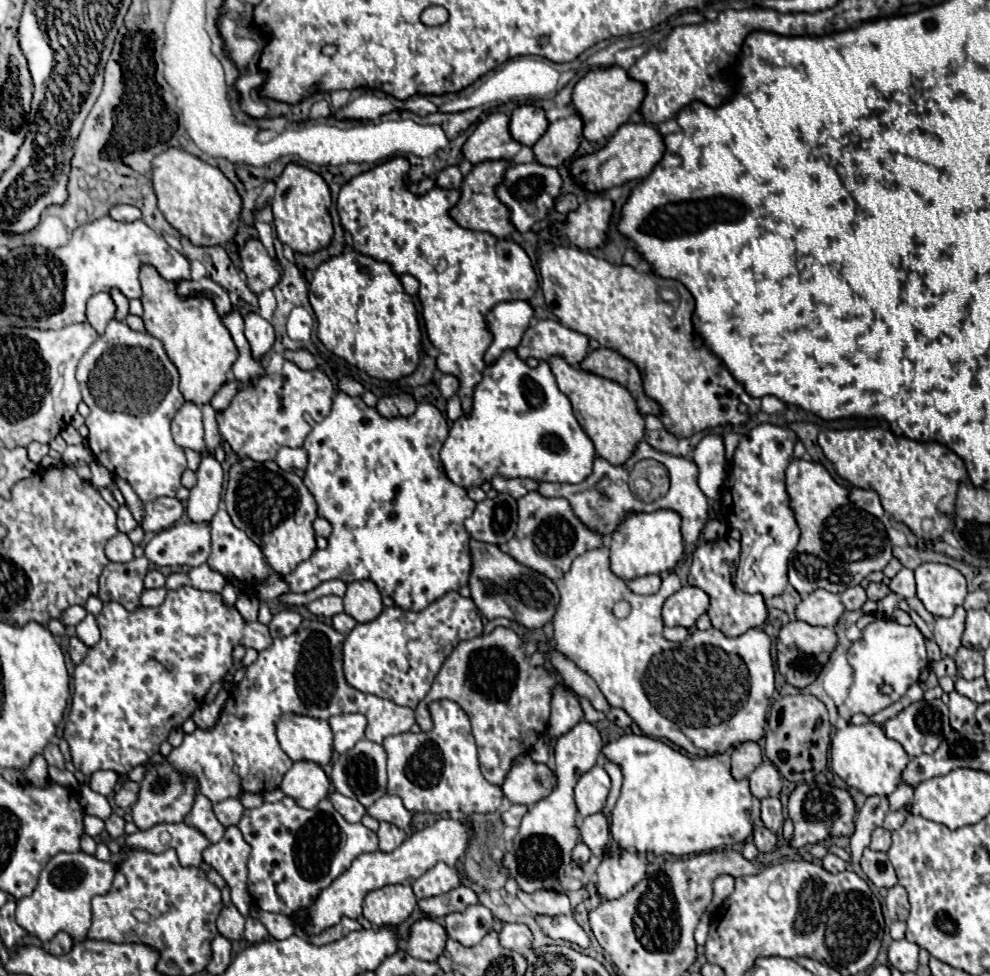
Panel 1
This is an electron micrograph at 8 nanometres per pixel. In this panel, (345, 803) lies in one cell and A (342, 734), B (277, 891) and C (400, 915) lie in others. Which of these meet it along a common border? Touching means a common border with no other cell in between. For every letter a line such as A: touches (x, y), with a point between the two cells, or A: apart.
A: apart
B: touches (341, 814)
C: apart

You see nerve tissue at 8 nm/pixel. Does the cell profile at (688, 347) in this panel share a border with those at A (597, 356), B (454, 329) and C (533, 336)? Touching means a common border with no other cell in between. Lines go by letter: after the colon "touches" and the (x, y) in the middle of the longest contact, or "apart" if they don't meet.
A: touches (641, 376)
B: touches (539, 280)
C: touches (572, 329)

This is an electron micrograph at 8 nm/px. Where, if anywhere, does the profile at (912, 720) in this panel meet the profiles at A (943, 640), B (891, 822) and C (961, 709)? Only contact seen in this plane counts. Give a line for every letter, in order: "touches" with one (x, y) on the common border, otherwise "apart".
A: apart
B: apart
C: touches (949, 715)

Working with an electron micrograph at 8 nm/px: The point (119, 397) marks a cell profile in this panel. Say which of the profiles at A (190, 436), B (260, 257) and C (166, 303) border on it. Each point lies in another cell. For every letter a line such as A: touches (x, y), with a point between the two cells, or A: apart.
A: touches (170, 426)
B: apart
C: touches (170, 359)

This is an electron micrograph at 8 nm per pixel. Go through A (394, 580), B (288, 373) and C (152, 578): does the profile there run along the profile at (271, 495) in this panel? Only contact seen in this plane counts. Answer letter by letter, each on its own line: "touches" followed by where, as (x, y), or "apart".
A: touches (312, 495)
B: touches (259, 461)
C: apart

